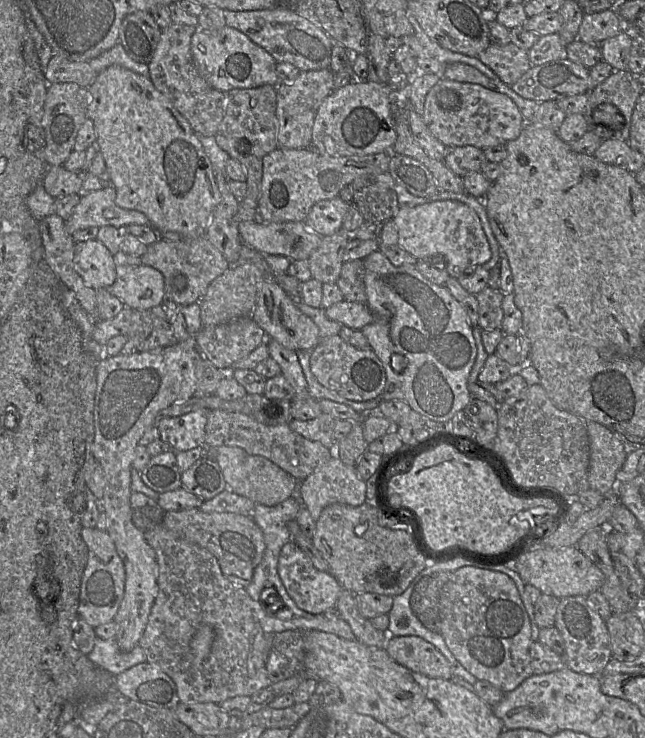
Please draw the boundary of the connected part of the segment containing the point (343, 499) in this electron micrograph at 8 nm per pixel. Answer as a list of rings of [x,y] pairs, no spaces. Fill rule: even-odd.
[[[335,454],[314,473],[298,483],[302,506],[309,511],[315,521],[319,518],[323,509],[331,504],[349,506],[364,504],[366,501],[366,489],[366,481],[359,477],[355,466],[344,464]]]

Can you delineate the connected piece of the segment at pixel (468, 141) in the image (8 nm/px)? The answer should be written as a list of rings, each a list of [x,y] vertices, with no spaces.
[[[441,79],[427,93],[424,110],[420,115],[430,133],[446,147],[474,146],[480,149],[505,146],[516,139],[526,121],[514,101],[506,95],[479,84]]]

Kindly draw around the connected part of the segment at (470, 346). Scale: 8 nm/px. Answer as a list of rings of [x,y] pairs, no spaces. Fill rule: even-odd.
[[[380,251],[372,252],[363,261],[367,306],[373,314],[373,321],[361,332],[385,369],[386,384],[381,399],[401,400],[426,418],[437,422],[450,421],[472,399],[468,378],[477,347],[466,310],[447,288],[430,282],[415,265],[395,266]]]

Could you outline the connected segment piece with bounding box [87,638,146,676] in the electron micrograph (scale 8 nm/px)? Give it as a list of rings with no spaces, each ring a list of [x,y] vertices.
[[[96,638],[94,649],[87,655],[98,667],[117,676],[125,670],[146,662],[146,656],[140,646],[136,646],[130,652],[120,650],[116,638],[104,640]]]

